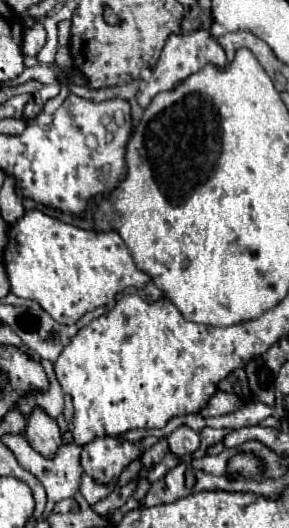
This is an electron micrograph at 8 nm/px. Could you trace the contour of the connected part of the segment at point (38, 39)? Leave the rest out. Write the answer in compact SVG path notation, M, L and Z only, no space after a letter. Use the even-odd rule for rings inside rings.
M36 22L22 34L22 52L26 56L36 56L42 50L44 42L46 42L46 30L40 22Z

